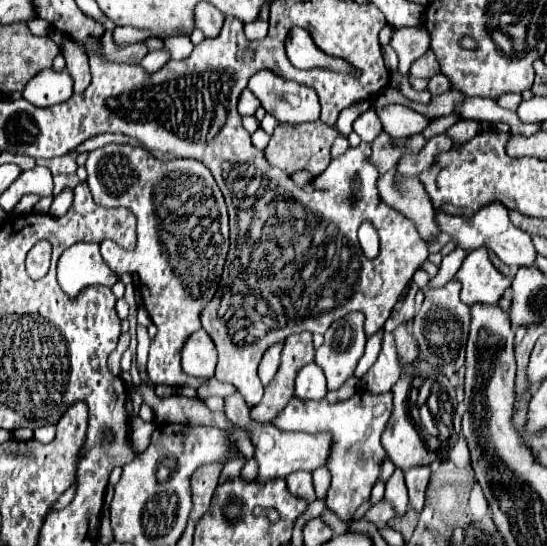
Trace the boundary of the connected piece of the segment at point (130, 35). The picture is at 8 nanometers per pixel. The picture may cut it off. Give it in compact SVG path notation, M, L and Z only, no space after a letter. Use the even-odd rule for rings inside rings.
M116 27L112 35L114 35L116 45L128 45L132 41L144 41L146 37L156 37L153 33L148 33L144 29L136 29L136 27Z

